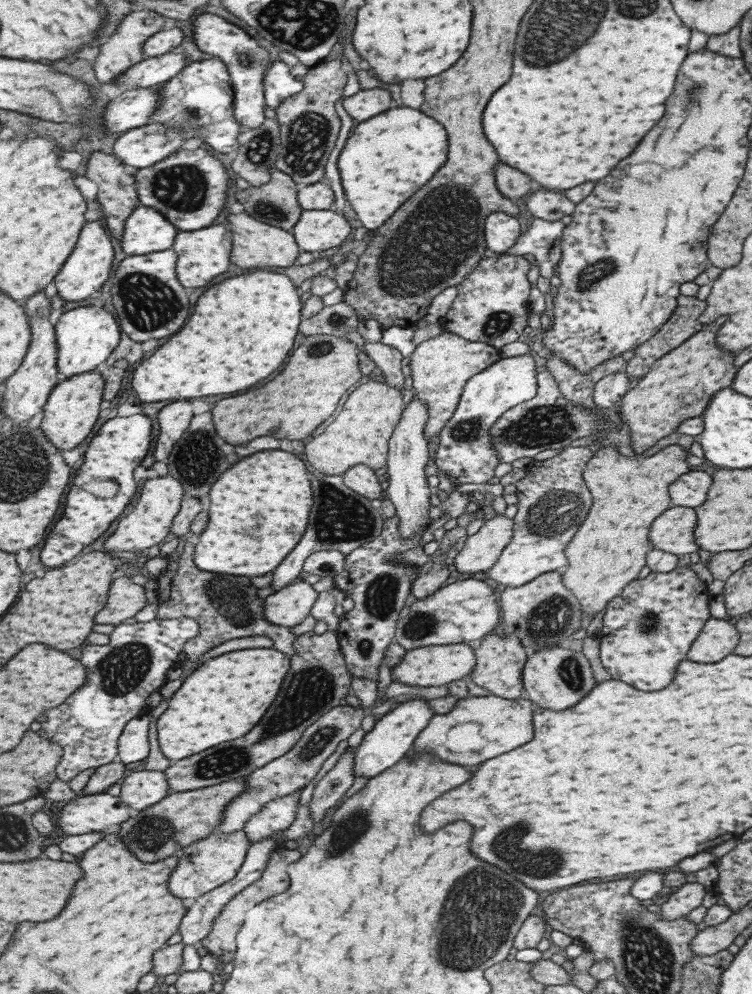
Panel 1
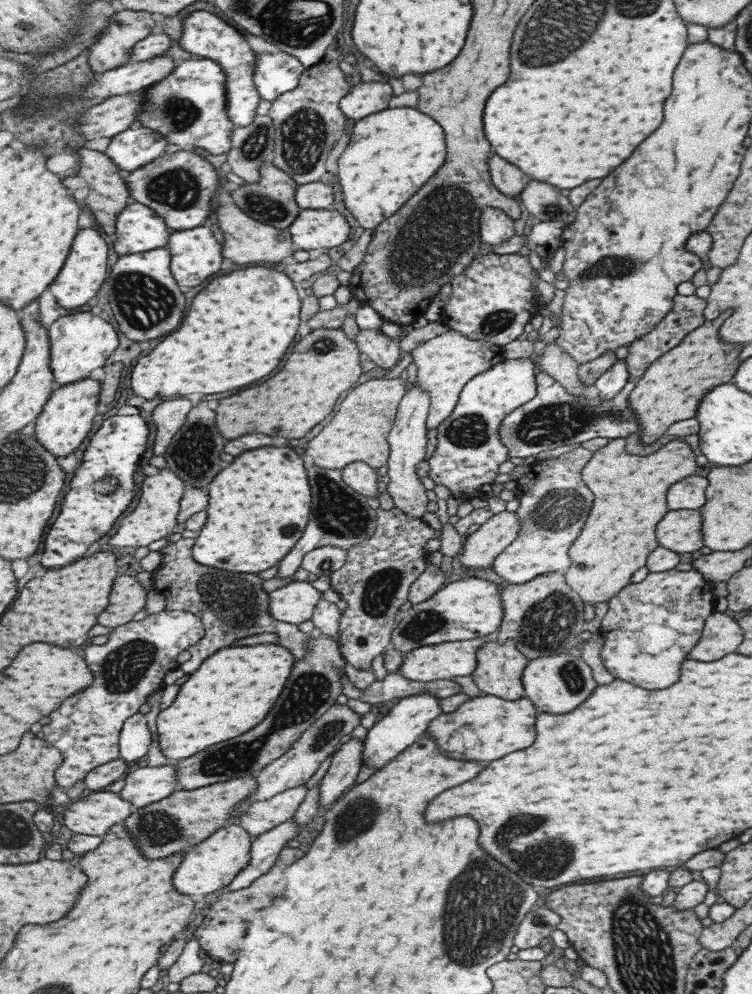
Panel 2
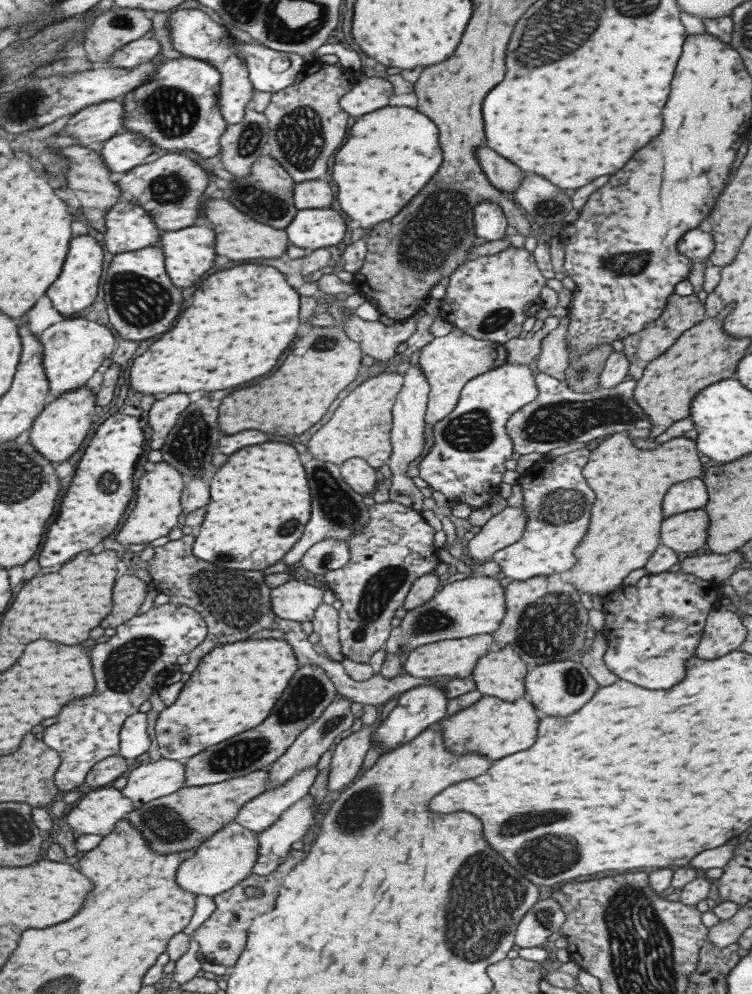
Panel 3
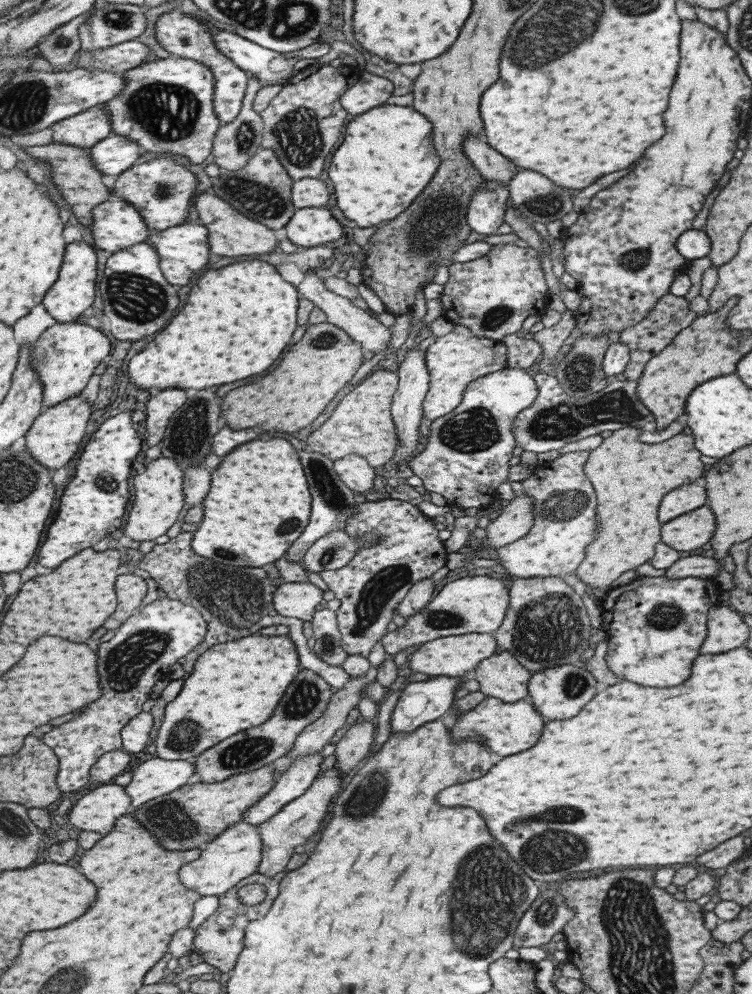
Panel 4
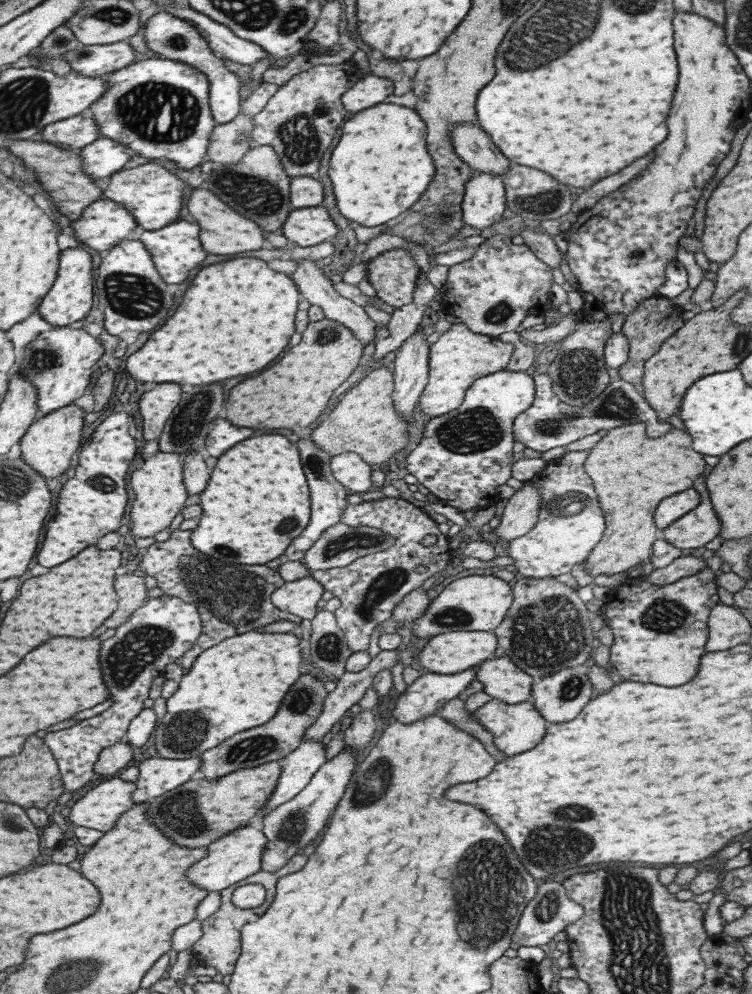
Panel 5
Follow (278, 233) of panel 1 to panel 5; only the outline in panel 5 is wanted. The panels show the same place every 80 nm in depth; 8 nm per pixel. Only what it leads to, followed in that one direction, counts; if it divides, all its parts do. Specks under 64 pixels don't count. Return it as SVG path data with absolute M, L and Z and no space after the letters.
M203 186L194 188L190 192L187 210L201 224L201 240L205 240L205 250L213 254L239 254L249 250L261 250L268 246L265 239L267 232L257 224L257 221L249 220L236 209L231 208L224 200Z

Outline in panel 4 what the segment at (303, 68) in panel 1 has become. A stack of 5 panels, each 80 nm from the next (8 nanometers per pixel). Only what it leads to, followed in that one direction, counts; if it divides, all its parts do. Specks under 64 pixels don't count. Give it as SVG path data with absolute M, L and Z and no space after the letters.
M211 27L210 33L214 38L214 42L216 42L217 48L220 48L221 52L227 54L237 66L255 75L262 82L262 86L271 86L271 84L281 84L283 86L291 80L293 66L295 66L299 60L303 60L303 58L316 59L325 56L325 54L329 54L329 43L319 42L300 51L283 53L265 48L260 44L243 38L240 34L227 30Z

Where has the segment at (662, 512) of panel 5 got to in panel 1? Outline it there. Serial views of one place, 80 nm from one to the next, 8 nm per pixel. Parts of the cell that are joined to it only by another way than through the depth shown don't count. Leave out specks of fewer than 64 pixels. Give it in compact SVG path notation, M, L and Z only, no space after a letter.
M707 466L691 468L689 472L679 476L673 484L669 484L669 498L673 506L695 508L703 504L705 492L711 484L710 468Z

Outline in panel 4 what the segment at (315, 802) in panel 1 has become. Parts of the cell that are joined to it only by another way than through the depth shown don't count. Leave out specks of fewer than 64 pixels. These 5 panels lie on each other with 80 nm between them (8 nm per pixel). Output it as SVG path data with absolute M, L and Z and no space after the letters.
M374 722L353 723L345 729L335 741L333 767L338 768L338 773L345 776L363 756L367 756L373 739L373 731L376 730Z

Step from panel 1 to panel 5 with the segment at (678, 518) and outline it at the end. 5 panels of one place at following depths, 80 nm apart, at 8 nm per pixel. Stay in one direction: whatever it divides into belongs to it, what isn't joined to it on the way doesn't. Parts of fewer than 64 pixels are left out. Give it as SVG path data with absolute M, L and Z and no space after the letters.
M707 472L693 480L693 488L699 492L701 500L697 508L693 508L691 512L669 524L669 528L659 532L659 538L665 539L675 548L699 548L719 535L719 520L711 510L705 490L705 474Z

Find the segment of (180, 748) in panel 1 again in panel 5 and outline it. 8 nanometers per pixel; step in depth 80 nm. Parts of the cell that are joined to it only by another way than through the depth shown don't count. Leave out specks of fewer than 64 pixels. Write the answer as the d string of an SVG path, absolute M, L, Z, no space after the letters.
M251 631L233 640L223 640L197 658L197 664L185 671L178 691L167 700L166 715L154 732L154 746L168 759L192 759L219 746L227 738L269 722L281 708L289 688L302 677L303 648L299 633Z

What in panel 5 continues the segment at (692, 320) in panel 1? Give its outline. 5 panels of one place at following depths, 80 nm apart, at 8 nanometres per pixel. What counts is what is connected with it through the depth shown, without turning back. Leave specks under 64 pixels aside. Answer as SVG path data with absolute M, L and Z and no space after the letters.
M653 296L643 299L625 318L621 332L628 340L627 360L617 368L619 379L638 386L642 380L644 362L655 354L661 343L675 332L684 322L681 319L681 307L671 303L671 297Z

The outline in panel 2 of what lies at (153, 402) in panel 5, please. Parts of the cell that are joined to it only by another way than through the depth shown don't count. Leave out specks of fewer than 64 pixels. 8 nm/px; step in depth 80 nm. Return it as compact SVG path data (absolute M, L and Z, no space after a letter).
M171 398L163 400L152 412L152 420L156 425L156 437L152 446L153 454L164 456L173 437L186 423L187 414L191 412L193 402L187 398Z

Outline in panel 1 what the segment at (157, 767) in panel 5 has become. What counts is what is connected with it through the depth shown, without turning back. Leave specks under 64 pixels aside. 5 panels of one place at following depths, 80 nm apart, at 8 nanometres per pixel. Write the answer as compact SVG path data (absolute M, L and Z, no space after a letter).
M134 770L121 781L120 797L134 811L144 811L172 792L166 771Z

